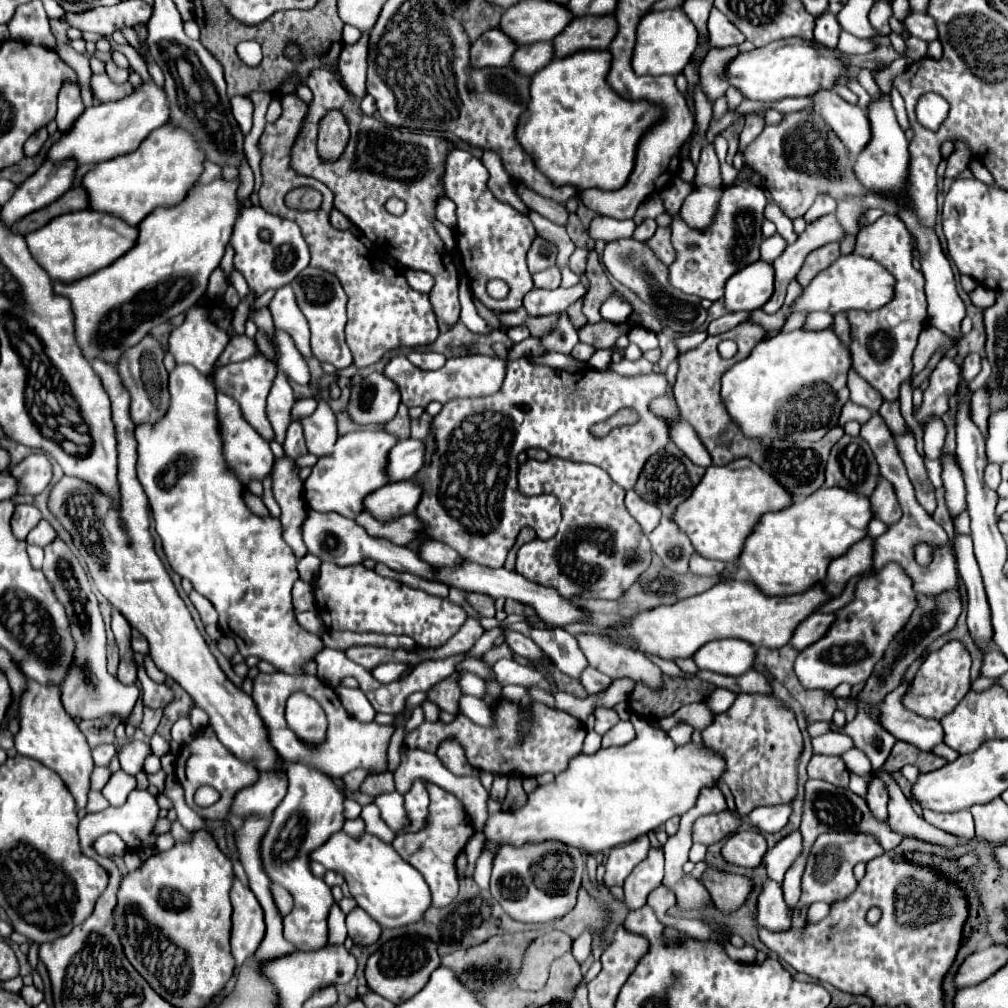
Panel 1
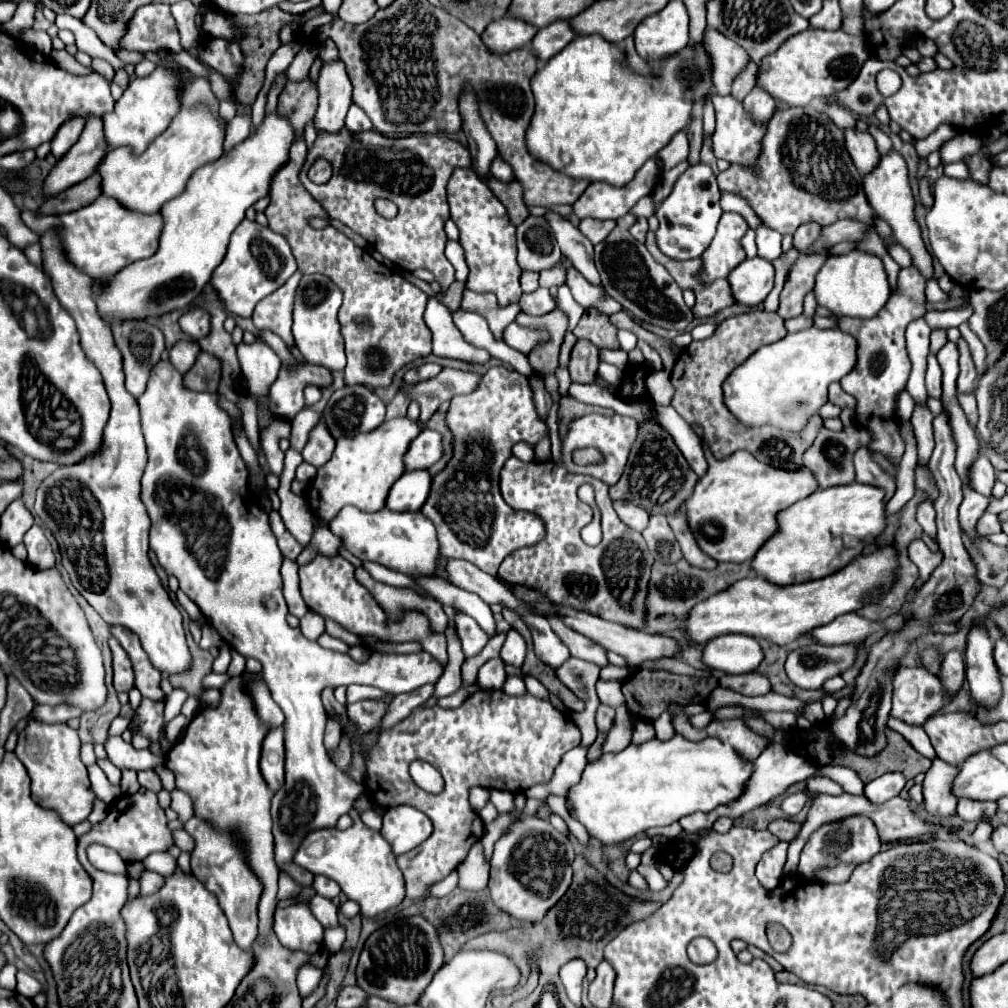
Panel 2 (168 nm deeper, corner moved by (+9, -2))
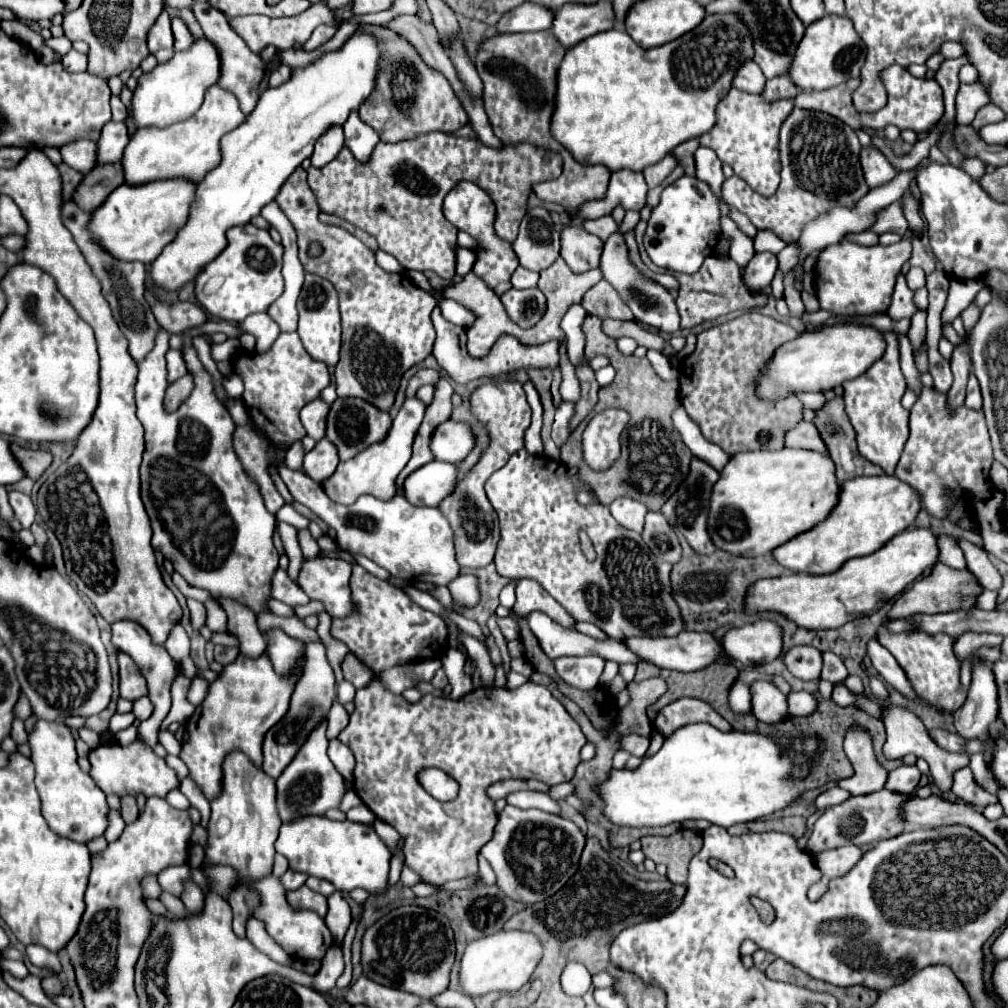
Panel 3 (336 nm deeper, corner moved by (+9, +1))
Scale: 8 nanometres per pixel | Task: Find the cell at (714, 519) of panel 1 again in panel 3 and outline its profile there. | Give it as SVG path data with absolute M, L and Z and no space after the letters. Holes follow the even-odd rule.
M782 448L778 452L766 452L766 450L740 452L730 456L716 486L712 486L708 534L716 548L730 554L740 554L740 556L770 554L776 546L788 542L796 534L810 530L814 524L822 522L834 508L836 498L838 498L838 480L834 476L834 462L830 456L812 450L792 450L792 448Z

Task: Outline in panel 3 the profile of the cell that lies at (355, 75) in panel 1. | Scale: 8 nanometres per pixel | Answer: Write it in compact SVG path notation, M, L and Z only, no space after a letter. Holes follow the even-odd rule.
M330 126L318 140L314 146L314 154L312 154L312 166L326 166L332 158L336 158L336 154L340 152L340 148L344 146L344 132L342 126Z

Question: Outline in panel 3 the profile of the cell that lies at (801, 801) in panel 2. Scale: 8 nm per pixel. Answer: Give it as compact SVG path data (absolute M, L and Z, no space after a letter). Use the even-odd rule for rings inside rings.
M834 786L834 788L828 788L826 792L818 794L818 798L816 798L816 806L818 806L818 808L828 808L828 806L834 806L834 804L846 800L848 796L850 796L850 794L848 794L846 790Z

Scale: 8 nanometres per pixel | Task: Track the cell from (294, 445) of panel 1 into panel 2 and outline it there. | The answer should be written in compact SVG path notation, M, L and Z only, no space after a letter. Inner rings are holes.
M302 409L294 419L292 419L292 437L290 437L290 445L298 451L304 449L304 445L308 443L308 435L310 431L318 425L320 415L312 409Z

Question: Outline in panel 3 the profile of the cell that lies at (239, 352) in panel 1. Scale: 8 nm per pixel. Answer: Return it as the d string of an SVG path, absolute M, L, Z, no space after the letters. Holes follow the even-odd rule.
M186 374L182 378L178 378L176 382L172 382L166 390L166 398L164 398L164 406L166 410L176 410L186 398L188 394L194 390L194 378L192 374Z

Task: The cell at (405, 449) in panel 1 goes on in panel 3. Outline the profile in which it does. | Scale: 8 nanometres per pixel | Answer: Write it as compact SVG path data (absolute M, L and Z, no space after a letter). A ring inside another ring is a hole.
M442 422L432 434L432 454L434 460L460 462L474 446L474 436L464 422Z

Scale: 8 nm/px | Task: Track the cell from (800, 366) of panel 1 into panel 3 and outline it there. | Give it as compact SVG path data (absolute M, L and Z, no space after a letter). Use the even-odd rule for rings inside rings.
M836 324L820 330L804 330L794 340L782 344L774 356L760 368L756 380L756 396L764 400L780 400L802 392L826 392L834 386L856 378L868 370L884 354L884 338L872 326Z

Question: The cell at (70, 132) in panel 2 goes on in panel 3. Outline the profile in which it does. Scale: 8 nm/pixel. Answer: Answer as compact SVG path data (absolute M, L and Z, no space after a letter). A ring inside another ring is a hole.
M80 140L80 142L68 142L68 146L60 148L64 164L70 168L88 174L96 166L96 142L92 140Z

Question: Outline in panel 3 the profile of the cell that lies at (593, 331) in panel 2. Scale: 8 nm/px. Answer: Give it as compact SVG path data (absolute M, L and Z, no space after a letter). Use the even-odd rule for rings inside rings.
M586 316L584 324L582 324L582 332L586 336L586 354L588 354L588 360L592 360L596 354L606 354L616 370L616 378L610 386L600 388L598 404L594 406L590 416L587 416L570 434L566 444L560 448L560 460L564 460L564 464L570 468L572 466L578 468L580 478L594 488L594 492L602 504L608 506L612 500L616 500L620 496L628 496L632 500L646 504L648 510L660 510L664 506L664 502L678 490L680 482L684 482L684 478L688 476L690 460L692 460L692 452L684 446L678 430L672 424L672 412L680 404L678 382L660 380L646 358L622 354L616 346L616 340L606 336L600 330L600 324L602 324L602 320L598 316ZM606 408L624 408L626 412L630 412L630 422L624 430L620 458L606 472L594 472L582 460L580 436L594 414L602 412Z

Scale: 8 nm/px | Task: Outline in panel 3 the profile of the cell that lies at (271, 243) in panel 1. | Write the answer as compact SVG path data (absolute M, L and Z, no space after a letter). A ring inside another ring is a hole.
M252 224L234 226L226 236L226 250L196 276L196 298L212 316L228 322L242 322L250 314L266 312L282 294L282 244L274 242L268 230L260 230Z

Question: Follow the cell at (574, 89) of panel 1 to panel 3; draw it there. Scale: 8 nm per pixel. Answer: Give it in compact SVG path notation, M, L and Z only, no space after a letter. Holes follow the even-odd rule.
M734 14L706 16L692 32L650 50L640 48L622 30L598 32L564 54L556 74L550 134L580 164L602 164L612 172L624 168L642 172L646 166L660 162L678 144L702 136L716 124L716 104L728 94L736 68L752 60L752 52L750 32Z

